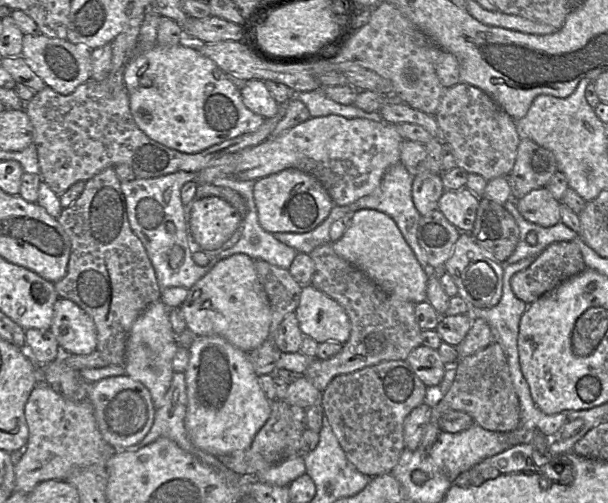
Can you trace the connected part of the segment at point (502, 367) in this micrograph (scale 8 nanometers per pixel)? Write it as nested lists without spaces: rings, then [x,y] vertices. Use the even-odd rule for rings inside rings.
[[[495,341],[476,353],[458,358],[455,364],[455,378],[449,390],[433,398],[430,420],[426,425],[418,450],[428,452],[439,433],[440,417],[450,411],[464,411],[484,429],[496,432],[510,432],[520,427],[519,399],[511,381],[509,366],[501,345]]]

